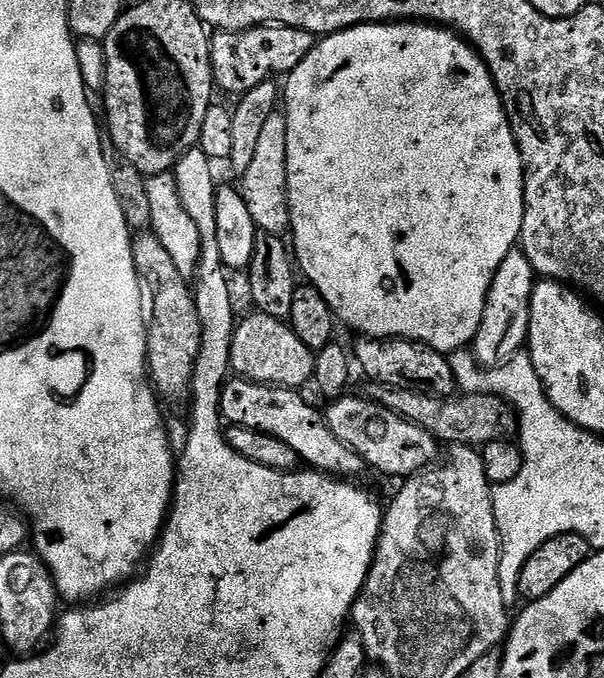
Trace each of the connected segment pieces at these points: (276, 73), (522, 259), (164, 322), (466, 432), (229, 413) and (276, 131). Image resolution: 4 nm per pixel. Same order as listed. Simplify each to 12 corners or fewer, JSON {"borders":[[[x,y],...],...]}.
{"borders":[[[285,24],[217,31],[215,87],[287,77],[317,37]],[[523,249],[491,283],[472,343],[500,367],[527,343],[537,283]],[[155,232],[132,241],[150,297],[151,383],[185,399],[202,346],[193,285]],[[485,392],[363,395],[451,446],[515,437],[515,408]],[[232,378],[218,411],[309,469],[356,478],[363,458],[295,388]],[[270,114],[239,177],[261,232],[291,229],[286,118]]]}

